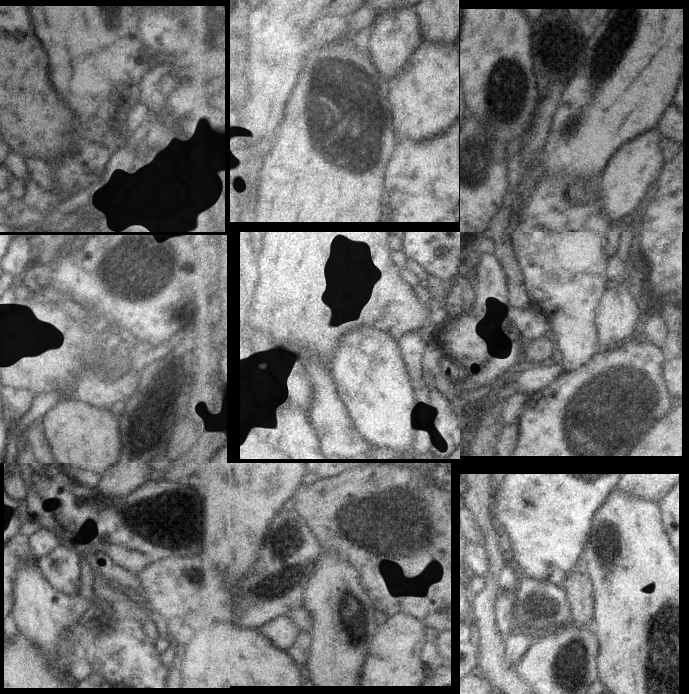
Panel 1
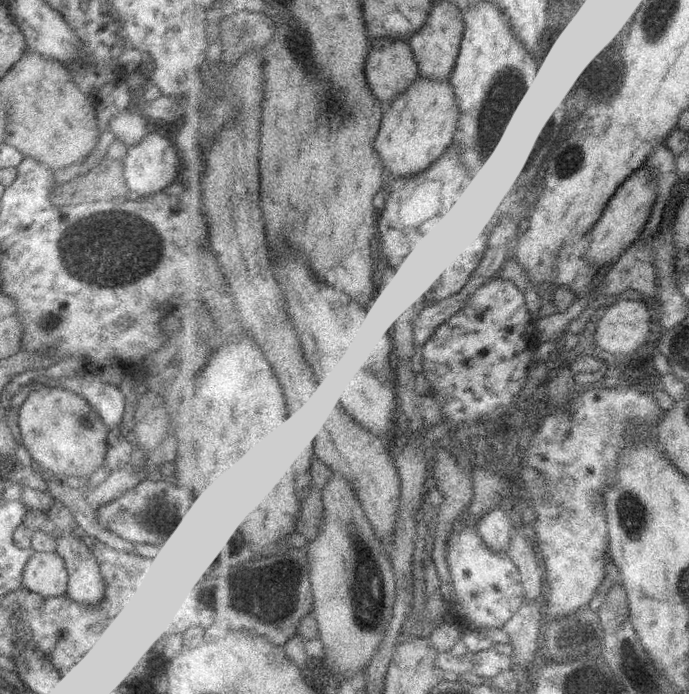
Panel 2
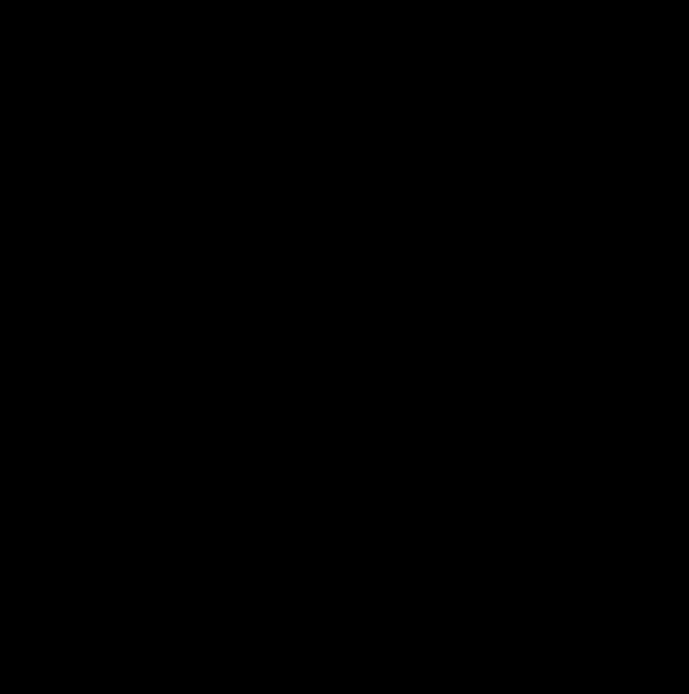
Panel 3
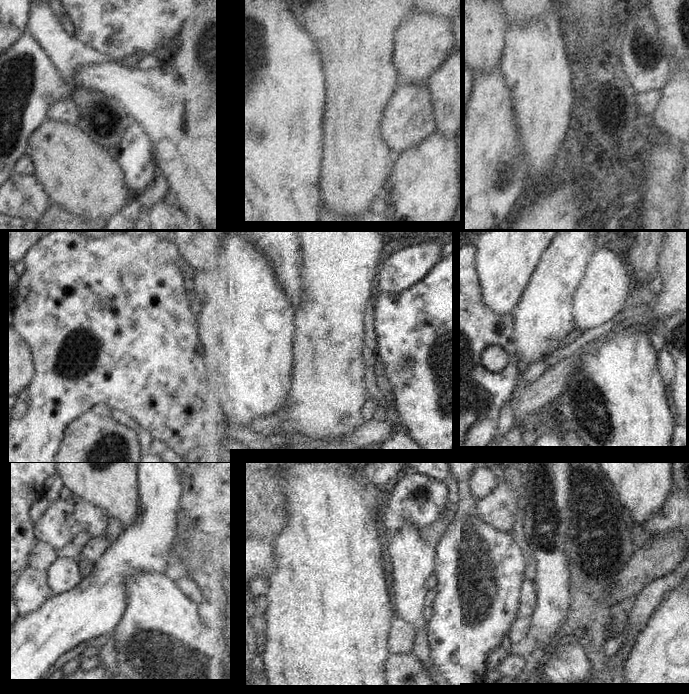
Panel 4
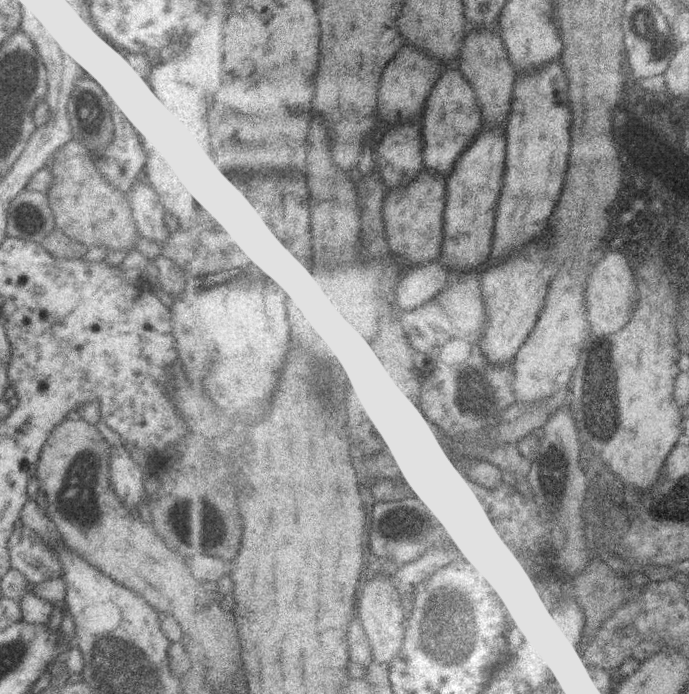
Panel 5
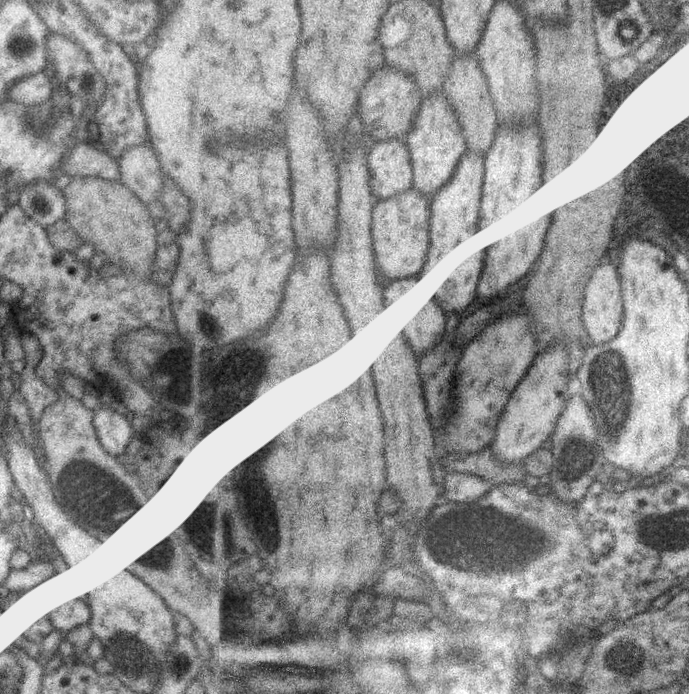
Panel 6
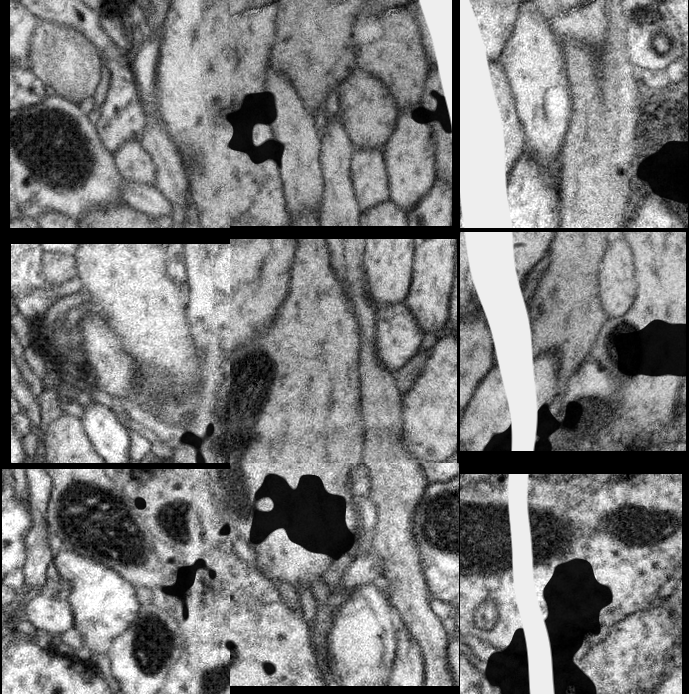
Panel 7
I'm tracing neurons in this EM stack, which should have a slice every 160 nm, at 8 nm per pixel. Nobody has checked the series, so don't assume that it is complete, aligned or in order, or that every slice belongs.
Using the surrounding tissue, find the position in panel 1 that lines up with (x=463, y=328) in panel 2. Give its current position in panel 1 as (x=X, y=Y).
(x=459, y=315)

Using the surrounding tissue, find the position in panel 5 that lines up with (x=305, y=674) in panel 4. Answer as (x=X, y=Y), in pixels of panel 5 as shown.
(x=279, y=691)

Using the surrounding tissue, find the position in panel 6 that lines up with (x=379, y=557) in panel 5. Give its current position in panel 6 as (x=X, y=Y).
(x=405, y=559)

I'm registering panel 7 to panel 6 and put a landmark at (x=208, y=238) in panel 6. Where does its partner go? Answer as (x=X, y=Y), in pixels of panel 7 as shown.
(x=222, y=259)

